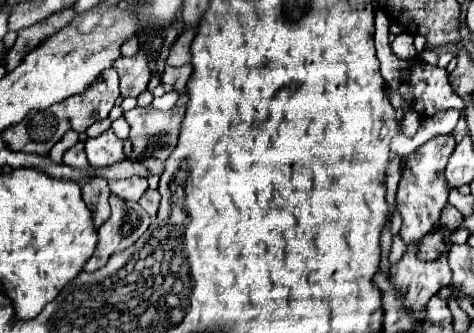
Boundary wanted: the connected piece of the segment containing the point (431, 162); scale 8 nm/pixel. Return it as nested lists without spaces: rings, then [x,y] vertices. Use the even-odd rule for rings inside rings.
[[[444,134],[444,136],[432,138],[430,142],[422,144],[414,154],[406,156],[402,162],[402,178],[398,184],[396,204],[404,218],[400,236],[406,244],[420,240],[422,236],[426,236],[428,232],[432,232],[440,226],[441,212],[444,204],[448,202],[448,192],[450,192],[444,170],[446,170],[450,152],[454,152],[454,146],[456,146],[454,134]]]

